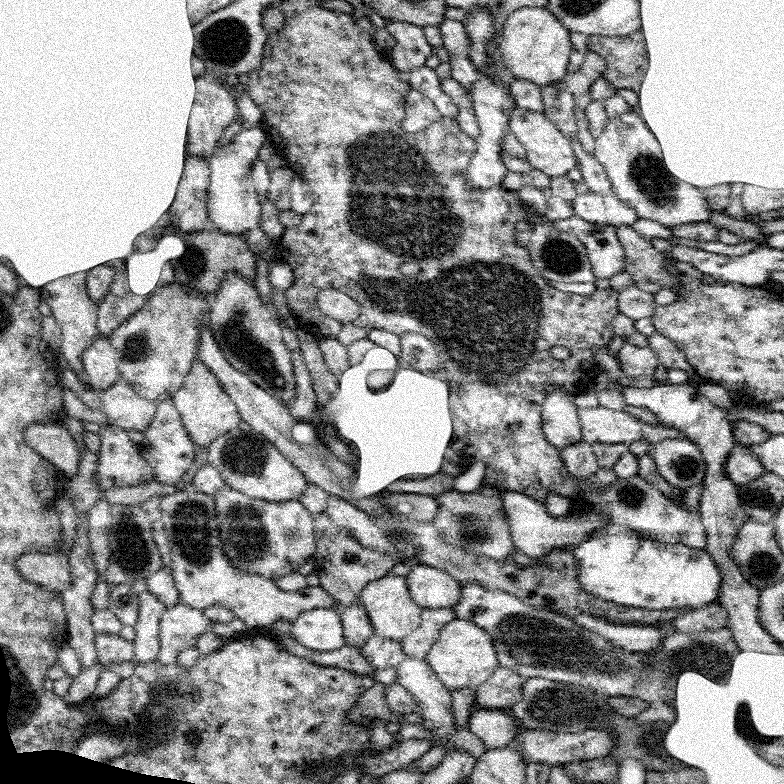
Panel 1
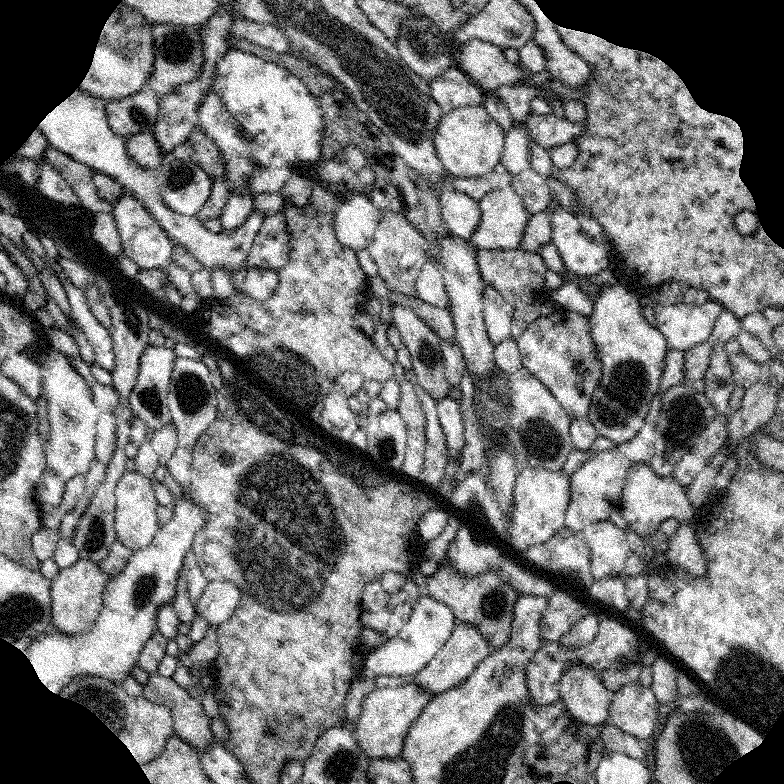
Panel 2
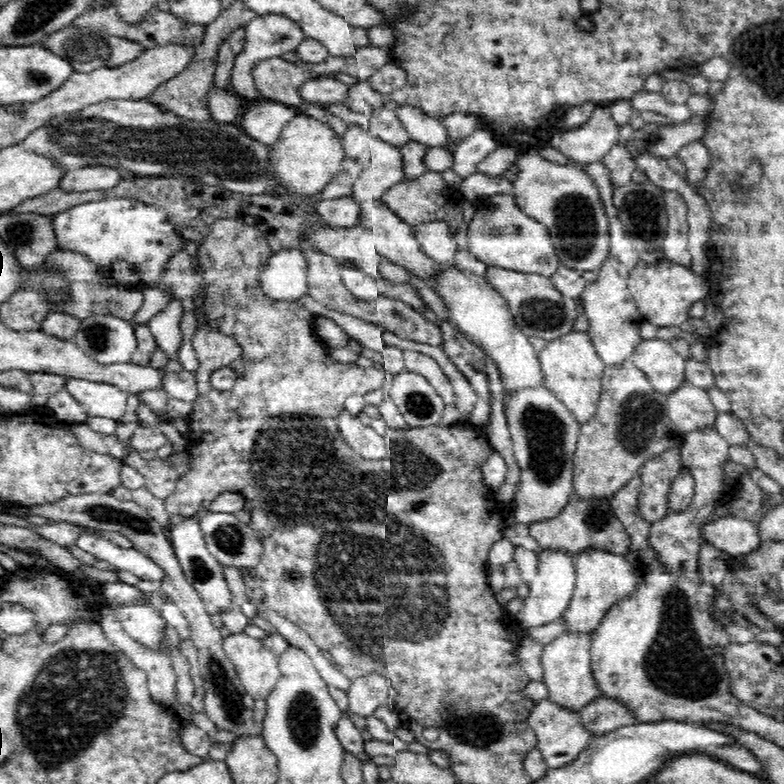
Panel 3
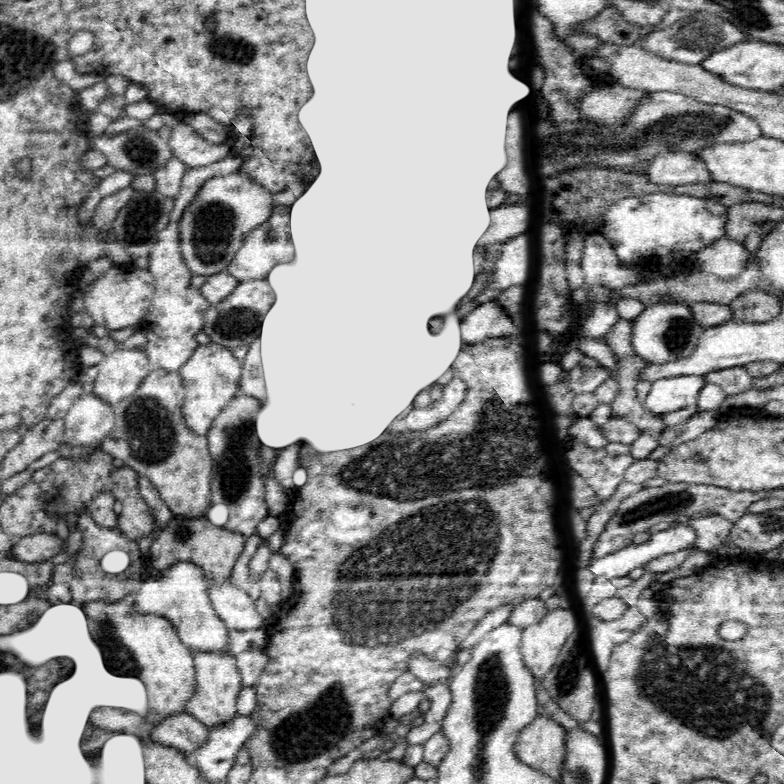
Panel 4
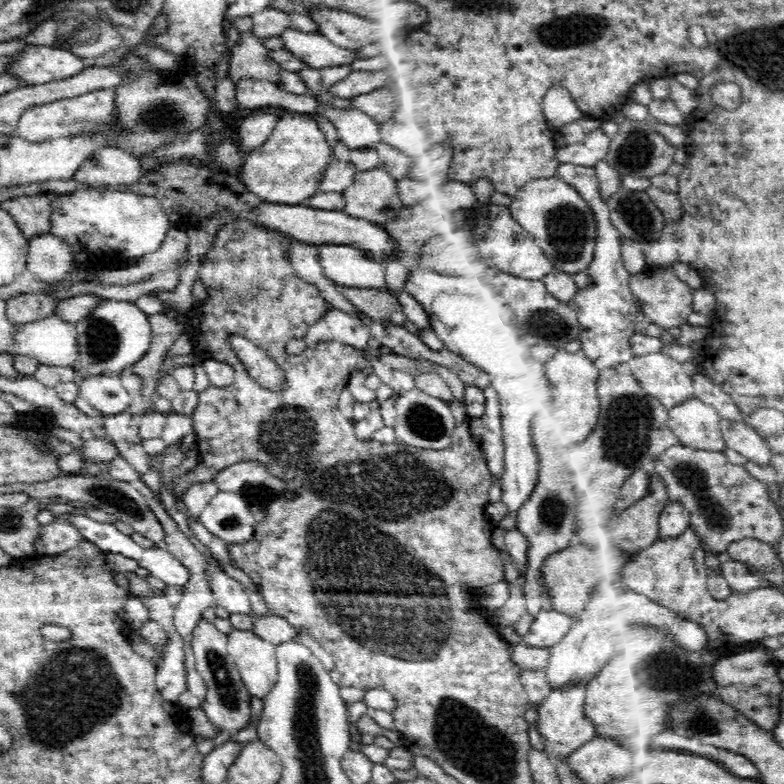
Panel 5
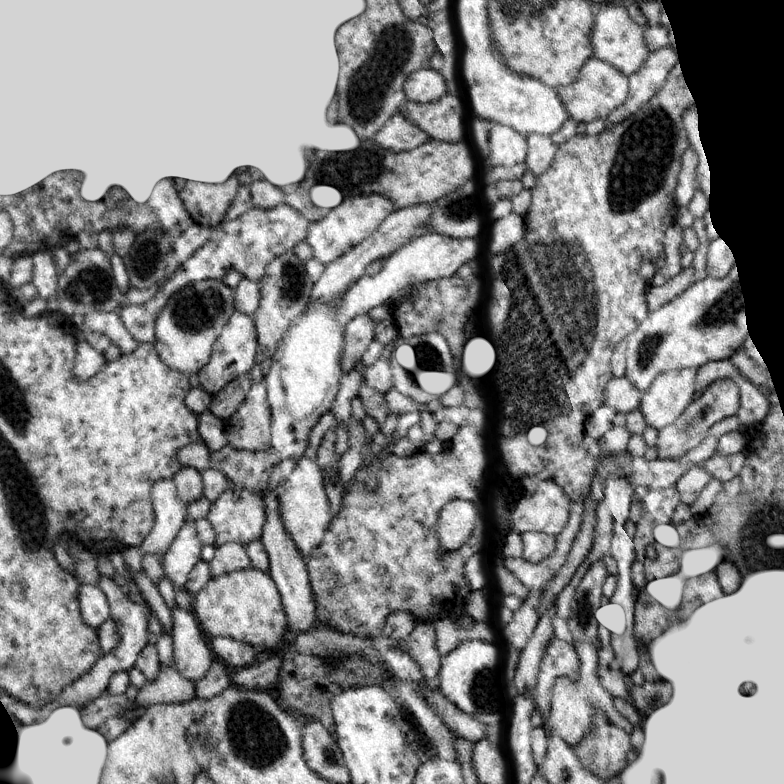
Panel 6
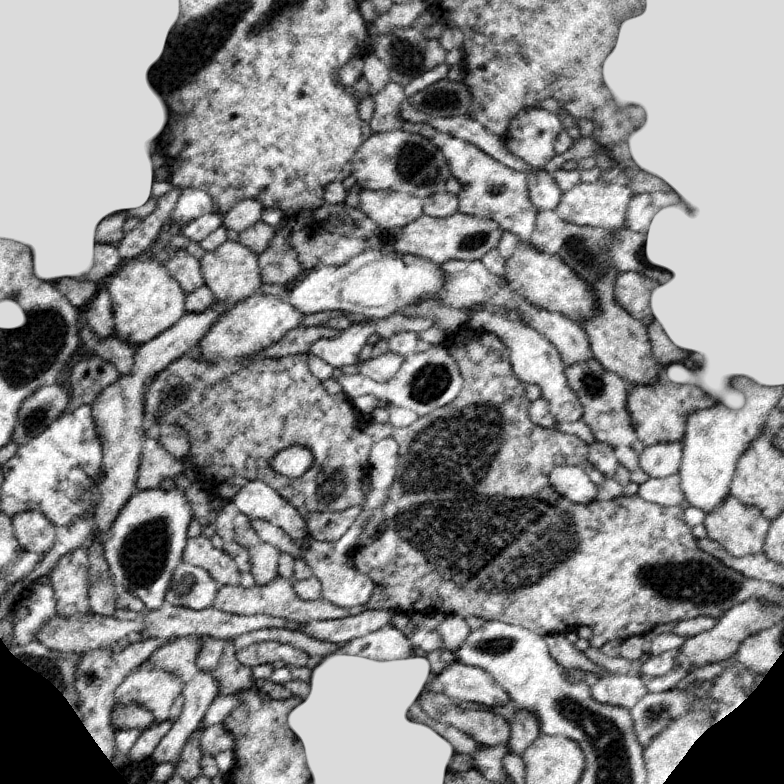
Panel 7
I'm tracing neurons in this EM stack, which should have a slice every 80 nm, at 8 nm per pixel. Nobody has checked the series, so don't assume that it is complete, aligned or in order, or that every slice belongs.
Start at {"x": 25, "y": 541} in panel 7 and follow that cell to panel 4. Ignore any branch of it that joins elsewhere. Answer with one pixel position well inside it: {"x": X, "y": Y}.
{"x": 726, "y": 257}

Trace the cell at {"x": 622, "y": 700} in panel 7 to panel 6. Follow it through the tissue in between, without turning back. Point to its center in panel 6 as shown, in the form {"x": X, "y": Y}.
{"x": 723, "y": 251}

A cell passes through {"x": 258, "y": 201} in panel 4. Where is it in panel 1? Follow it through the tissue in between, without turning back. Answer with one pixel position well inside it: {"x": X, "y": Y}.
{"x": 203, "y": 575}

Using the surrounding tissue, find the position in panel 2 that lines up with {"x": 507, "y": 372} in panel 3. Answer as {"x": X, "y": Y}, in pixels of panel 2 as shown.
{"x": 479, "y": 469}

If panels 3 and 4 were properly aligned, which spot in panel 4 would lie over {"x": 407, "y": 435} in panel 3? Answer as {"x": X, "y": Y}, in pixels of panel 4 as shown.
{"x": 381, "y": 442}

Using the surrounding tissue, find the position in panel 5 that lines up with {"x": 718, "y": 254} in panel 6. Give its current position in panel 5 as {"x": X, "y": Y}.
{"x": 359, "y": 769}

